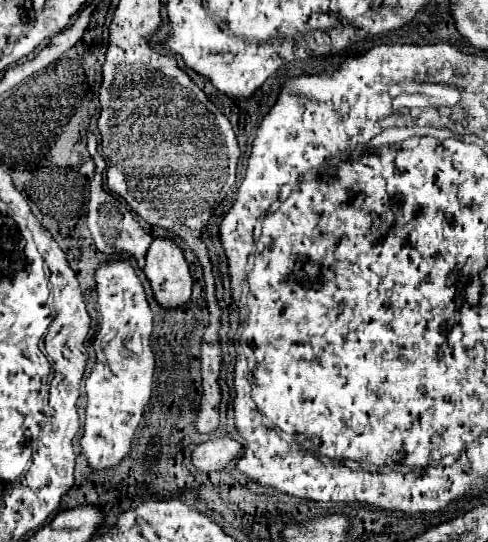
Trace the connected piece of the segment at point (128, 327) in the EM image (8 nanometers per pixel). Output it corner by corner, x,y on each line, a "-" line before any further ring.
109,260
99,264
95,282
101,324
93,344
97,364
85,384
85,432
79,446
89,468
105,470
117,466
129,454
133,434
151,396
155,356
149,338
153,330
153,314
145,298
145,288
129,260

